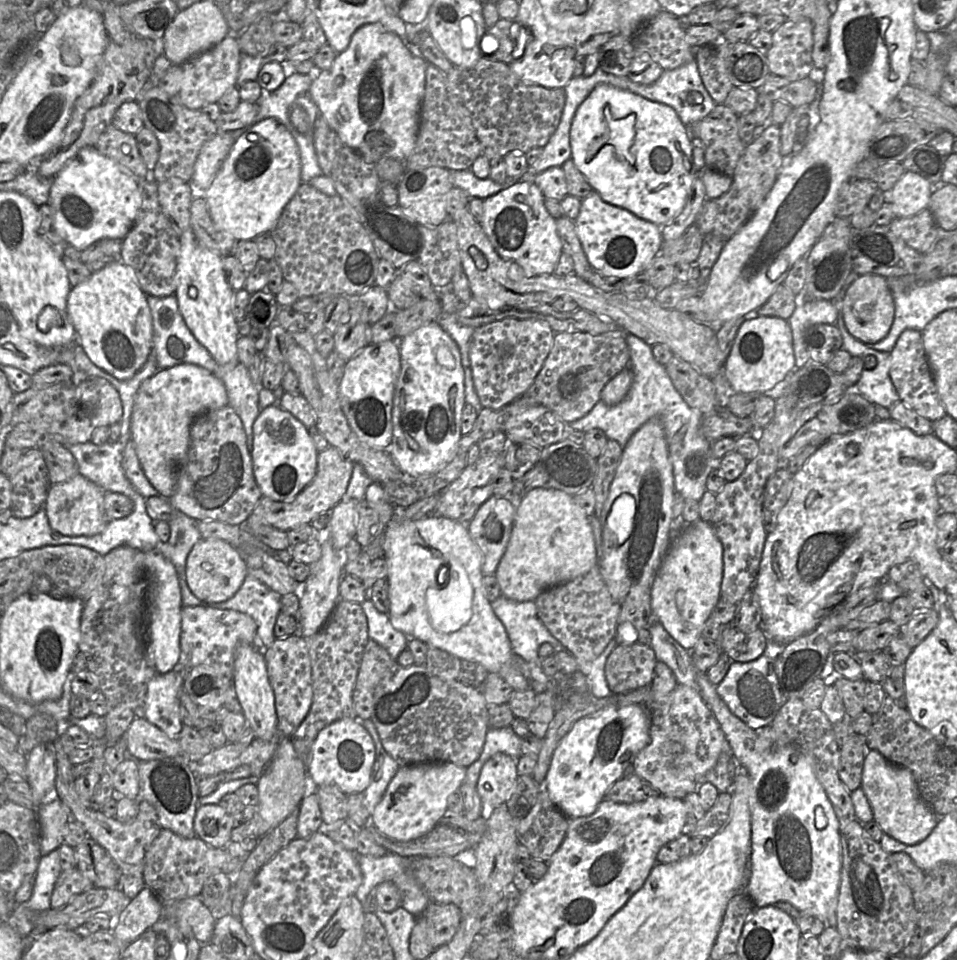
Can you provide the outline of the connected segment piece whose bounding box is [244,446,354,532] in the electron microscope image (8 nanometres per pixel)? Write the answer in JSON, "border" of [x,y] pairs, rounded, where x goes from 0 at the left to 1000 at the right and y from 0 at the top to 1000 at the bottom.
{"border":[[[343,465],[342,468],[332,472],[331,491],[328,499],[306,522],[292,523],[279,517],[274,517],[255,545],[255,549],[261,551],[273,546],[280,546],[300,554],[317,546],[324,546],[335,534],[347,532],[348,528],[356,523],[365,505],[369,489],[369,481],[359,477],[351,466]]]}

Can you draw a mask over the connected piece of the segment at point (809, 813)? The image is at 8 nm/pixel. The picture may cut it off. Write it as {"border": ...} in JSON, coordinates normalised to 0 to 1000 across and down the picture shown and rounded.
{"border":[[[727,697],[728,711],[731,717],[731,723],[735,729],[739,732],[744,740],[747,748],[749,749],[754,761],[758,765],[759,771],[764,779],[765,785],[771,798],[776,799],[784,809],[784,827],[783,827],[783,842],[785,846],[785,891],[783,897],[783,906],[780,911],[780,930],[787,939],[790,946],[796,946],[803,943],[809,943],[812,940],[820,939],[830,943],[837,950],[845,951],[856,955],[863,961],[863,957],[869,957],[868,965],[874,966],[874,948],[876,942],[876,931],[879,916],[879,870],[876,852],[873,848],[869,836],[867,835],[862,822],[853,809],[847,792],[825,777],[816,779],[809,779],[808,781],[795,780],[795,771],[789,760],[782,757],[773,748],[768,746],[758,731],[749,722],[748,715],[744,713],[739,701],[735,701]]]}

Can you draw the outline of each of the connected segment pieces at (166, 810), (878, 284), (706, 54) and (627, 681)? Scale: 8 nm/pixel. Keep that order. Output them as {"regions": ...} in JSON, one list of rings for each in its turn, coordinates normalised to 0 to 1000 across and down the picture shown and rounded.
{"regions":[[[[192,786],[165,792],[143,794],[145,806],[145,833],[152,833],[163,844],[168,864],[176,864],[192,872],[204,872],[202,856],[207,841],[207,809]]],[[[899,286],[885,301],[877,324],[885,345],[904,358],[921,355],[929,347],[934,334],[935,318],[927,291],[921,286]]],[[[762,46],[737,47],[726,52],[726,61],[735,88],[748,108],[757,108],[767,91],[760,75]]],[[[645,672],[632,692],[632,705],[639,723],[679,715],[687,686],[679,672]]]]}

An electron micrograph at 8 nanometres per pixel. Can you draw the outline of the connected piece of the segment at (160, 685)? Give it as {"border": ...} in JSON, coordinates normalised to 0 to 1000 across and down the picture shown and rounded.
{"border":[[[186,691],[181,698],[159,706],[150,730],[152,748],[179,769],[185,769],[191,756],[187,722],[192,706],[188,694]]]}

